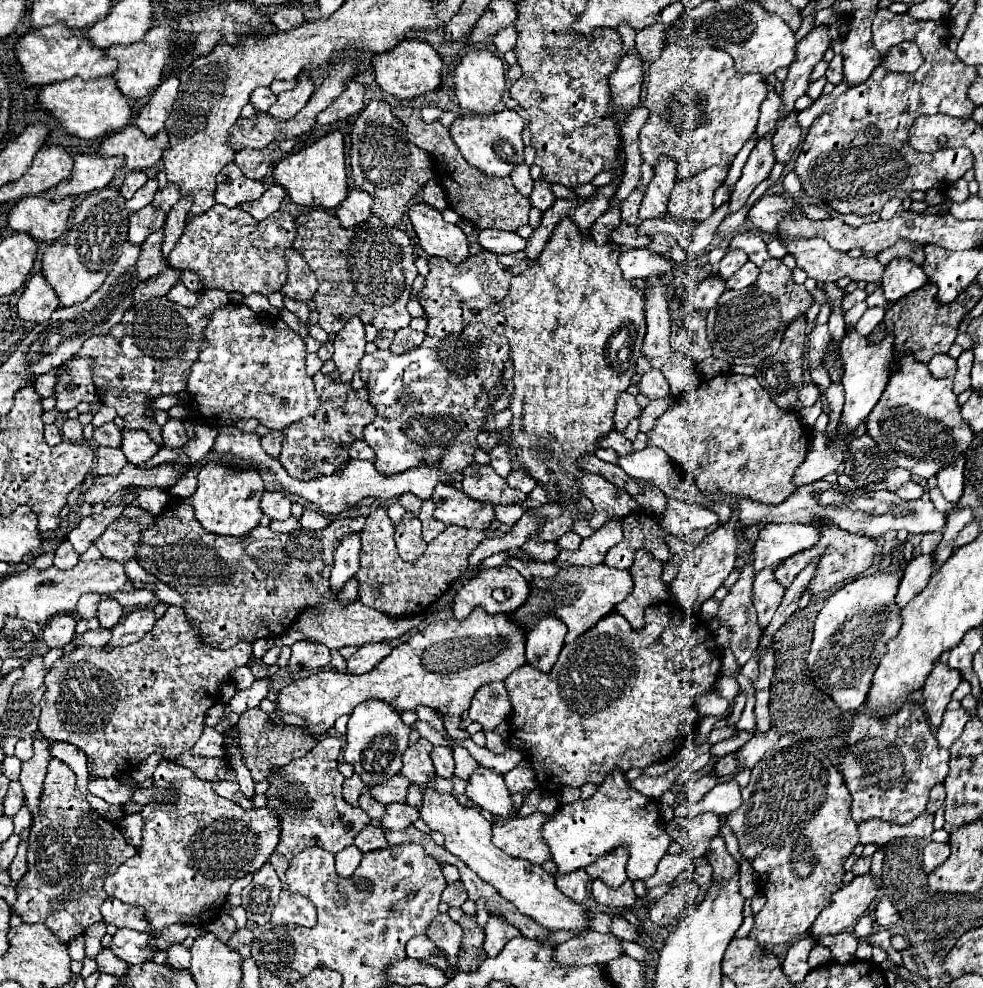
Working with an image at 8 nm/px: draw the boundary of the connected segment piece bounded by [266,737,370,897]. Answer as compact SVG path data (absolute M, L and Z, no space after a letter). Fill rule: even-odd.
M326 737L318 741L318 745L306 757L294 759L290 761L290 765L276 767L276 773L282 773L282 777L274 777L274 775L268 777L270 785L266 791L266 799L268 799L266 807L272 813L276 811L280 821L280 843L276 851L270 855L270 863L274 865L283 883L280 897L282 893L286 893L284 887L288 887L285 884L285 873L292 855L296 855L304 847L320 847L336 855L348 845L352 845L354 837L362 831L362 827L370 823L370 817L360 807L352 807L342 797L344 777L336 769L340 749L342 749L340 739Z

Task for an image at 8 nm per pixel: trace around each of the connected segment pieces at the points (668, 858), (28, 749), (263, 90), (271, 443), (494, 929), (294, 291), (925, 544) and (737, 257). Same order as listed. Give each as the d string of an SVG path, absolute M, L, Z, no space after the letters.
M682 851L682 853L678 853L678 855L666 853L666 855L660 859L660 863L658 863L656 873L646 879L646 887L658 887L658 885L668 885L668 883L672 883L672 881L690 865L690 861L692 861L692 857L690 857L690 853L686 853L686 851Z
M24 737L16 743L16 757L28 761L32 757L32 737Z
M258 87L250 95L250 101L258 111L266 111L276 101L276 95L270 91L270 87Z
M270 431L268 435L264 435L262 437L262 447L264 447L264 451L270 455L270 457L274 457L274 459L278 459L280 457L280 449L282 449L282 431Z
M490 917L488 925L486 925L486 939L484 939L486 953L490 957L496 957L504 949L504 945L516 935L520 935L520 931L516 927L502 921L500 917Z
M286 249L286 267L288 279L286 285L282 285L280 293L296 301L310 301L318 289L318 279L314 277L314 271L306 265L302 253L298 253L296 249Z
M926 533L926 535L922 537L922 543L920 543L922 553L932 553L932 551L938 547L940 539L942 539L942 533Z
M730 249L730 251L722 257L716 275L726 281L726 279L730 279L746 261L748 261L748 255L746 255L742 249Z

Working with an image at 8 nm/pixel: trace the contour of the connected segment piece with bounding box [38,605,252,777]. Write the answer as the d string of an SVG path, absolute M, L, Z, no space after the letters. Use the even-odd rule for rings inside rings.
M170 605L166 615L160 617L152 631L146 633L138 643L122 649L78 647L70 655L60 657L44 681L46 693L40 701L42 713L38 719L38 729L44 737L72 743L92 757L94 773L98 777L118 777L128 773L148 759L148 755L152 755L156 749L162 749L164 759L176 761L176 757L190 749L198 735L202 735L204 715L220 701L220 689L224 681L230 683L232 669L248 665L250 657L252 645L248 641L238 641L230 649L214 649L206 645L194 625L188 621L184 609Z

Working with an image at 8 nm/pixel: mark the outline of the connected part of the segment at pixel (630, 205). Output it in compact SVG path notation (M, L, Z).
M636 189L632 191L632 195L622 203L620 211L622 211L622 221L626 221L628 225L638 225L640 219L636 217L638 215L638 207L642 203L642 193Z

